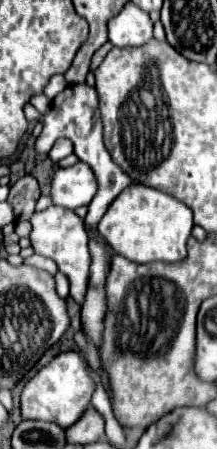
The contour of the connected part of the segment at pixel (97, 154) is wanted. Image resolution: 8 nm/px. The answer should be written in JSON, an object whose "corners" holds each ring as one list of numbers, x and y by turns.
{"corners":[[80,83,80,85,68,85,54,101,52,101,52,109,44,115,44,129,40,133,40,137,36,139,36,151,38,153,48,153,50,147,54,145,56,139,66,137,74,143,74,153,78,155,80,161,88,163,92,167,92,171,96,173,96,179,100,183,100,189,96,193,96,197,90,201,88,205,88,215,86,215,86,223,90,227,96,227,98,221,102,219,102,215,106,213,106,209,110,207,112,199,116,199,116,195,120,195,120,191,128,185,132,185,132,179,128,179,128,175,124,175,124,171,120,167,116,167,116,163,112,163,112,157,108,153,108,149,104,147,104,139,102,139,102,119,100,119,100,109,98,109,98,95,96,89,90,87,88,83]]}

